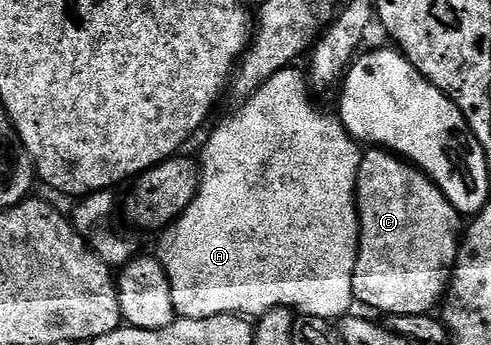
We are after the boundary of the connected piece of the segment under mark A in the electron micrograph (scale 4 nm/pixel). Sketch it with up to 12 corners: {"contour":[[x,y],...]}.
{"contour":[[276,72],[161,231],[175,307],[351,311],[363,151]]}

